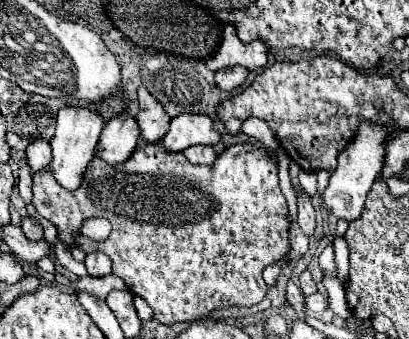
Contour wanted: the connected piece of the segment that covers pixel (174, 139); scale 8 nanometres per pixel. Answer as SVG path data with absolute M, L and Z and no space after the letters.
M181 113L171 119L171 127L167 135L161 139L167 151L183 151L191 145L217 145L221 143L219 133L213 127L213 119L209 115Z

